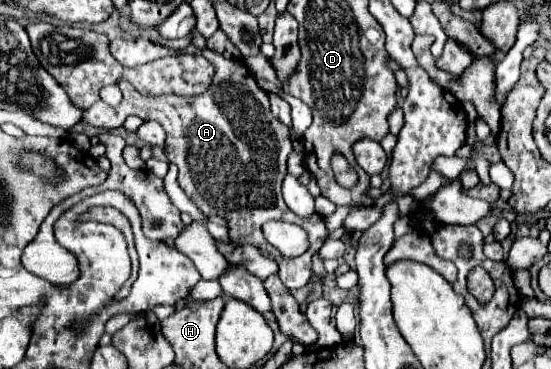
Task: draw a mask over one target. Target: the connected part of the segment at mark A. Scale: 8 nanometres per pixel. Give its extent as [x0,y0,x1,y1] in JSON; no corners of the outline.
[82,45,328,289]

